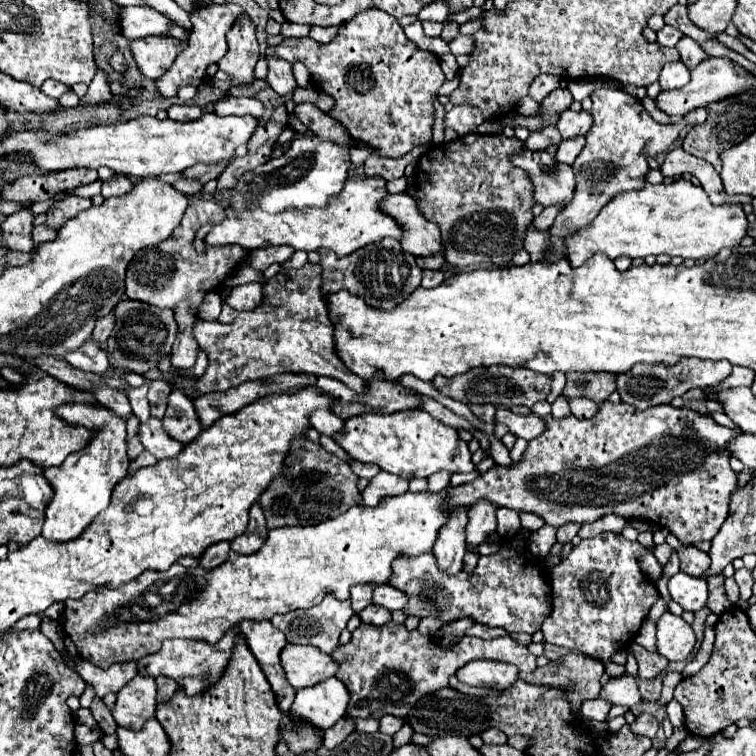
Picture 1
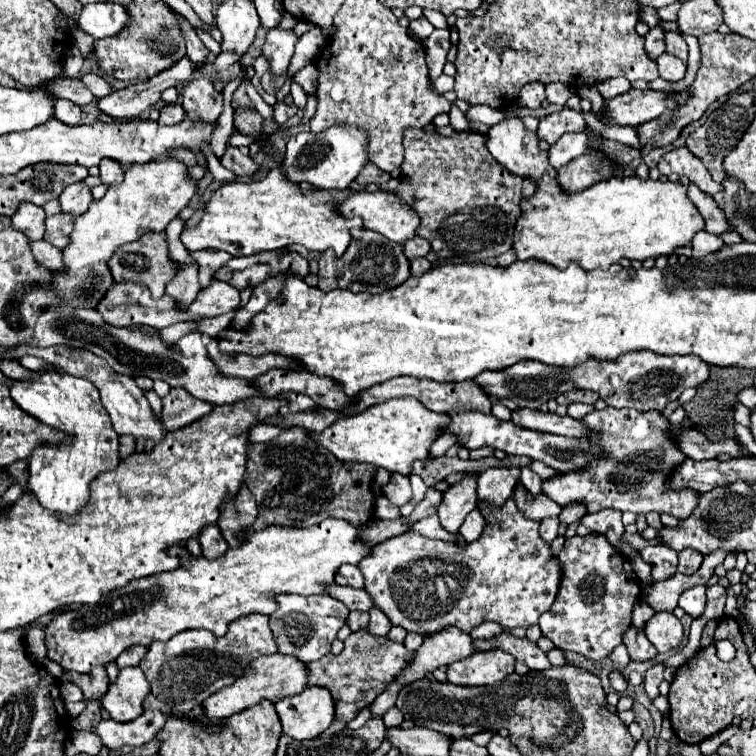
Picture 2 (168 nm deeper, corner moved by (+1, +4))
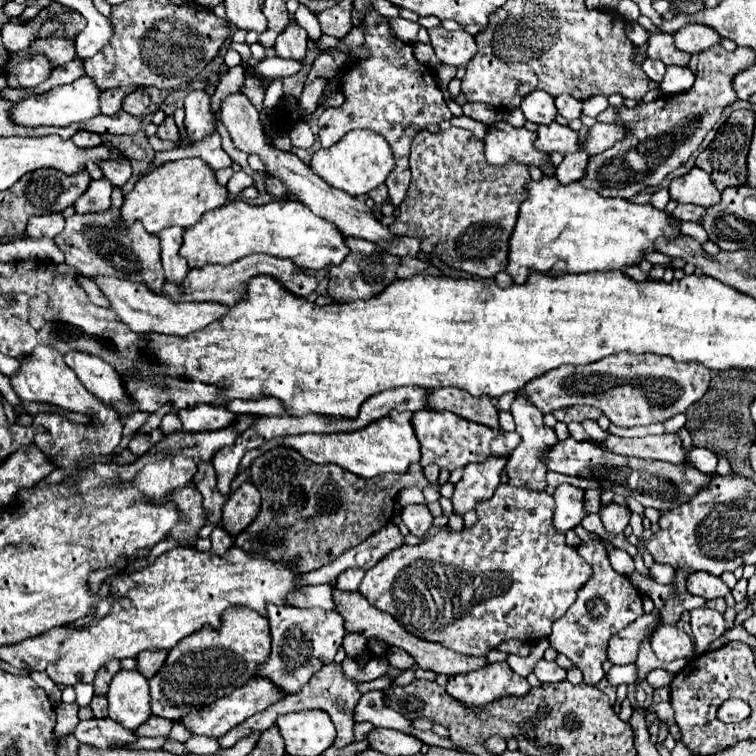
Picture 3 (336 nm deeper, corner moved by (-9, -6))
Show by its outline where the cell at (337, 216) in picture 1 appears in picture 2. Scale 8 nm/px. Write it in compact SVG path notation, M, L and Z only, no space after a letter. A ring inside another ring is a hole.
M273 168L263 180L257 182L227 182L219 190L215 190L205 204L205 214L201 216L199 224L195 228L185 228L181 232L181 242L189 252L195 250L223 250L231 256L251 256L263 250L279 250L287 248L289 244L301 244L309 252L325 252L333 250L335 256L341 256L349 242L351 242L351 228L363 228L359 218L339 218L337 210L333 210L333 202L341 202L345 194L351 194L351 190L321 190L311 194L301 194L297 184L289 184L279 168Z

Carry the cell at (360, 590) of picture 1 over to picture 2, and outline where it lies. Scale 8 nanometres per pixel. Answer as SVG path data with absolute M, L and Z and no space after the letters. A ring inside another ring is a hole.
M341 564L335 574L335 584L351 586L351 588L363 588L363 578L357 566L353 564Z

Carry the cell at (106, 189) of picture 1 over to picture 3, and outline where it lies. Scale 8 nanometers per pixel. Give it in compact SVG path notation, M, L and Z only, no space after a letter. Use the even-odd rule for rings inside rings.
M121 158L121 160L107 160L107 162L99 164L99 168L111 180L113 186L123 186L131 178L131 164L125 158Z

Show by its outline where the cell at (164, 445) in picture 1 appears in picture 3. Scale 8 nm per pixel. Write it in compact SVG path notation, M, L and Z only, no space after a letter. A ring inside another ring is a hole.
M71 352L65 356L65 364L77 374L83 386L103 400L107 406L113 402L125 402L127 390L123 388L121 376L109 364L103 364L99 356L87 356L79 352Z

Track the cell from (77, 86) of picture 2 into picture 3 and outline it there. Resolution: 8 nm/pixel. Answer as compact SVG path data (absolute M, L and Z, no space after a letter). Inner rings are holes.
M115 88L115 90L103 90L99 94L99 108L101 114L115 114L121 108L121 100L125 94L133 92L137 88Z

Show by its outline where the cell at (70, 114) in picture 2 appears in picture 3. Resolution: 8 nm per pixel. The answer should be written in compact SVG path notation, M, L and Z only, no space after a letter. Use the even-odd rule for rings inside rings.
M79 130L79 132L75 132L75 136L71 138L77 146L81 146L81 148L91 148L91 146L99 146L103 140L101 140L101 136L99 134L95 134L95 132L83 132L83 130Z

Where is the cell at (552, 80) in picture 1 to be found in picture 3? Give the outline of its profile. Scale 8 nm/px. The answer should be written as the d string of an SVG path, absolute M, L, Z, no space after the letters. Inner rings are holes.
M535 90L527 94L521 102L521 110L525 114L525 120L535 122L535 124L551 124L557 116L553 98L543 90Z

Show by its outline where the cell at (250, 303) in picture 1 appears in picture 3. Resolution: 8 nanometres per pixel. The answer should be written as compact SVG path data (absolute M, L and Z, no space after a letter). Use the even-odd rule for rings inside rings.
M97 276L93 278L101 292L109 298L111 310L137 334L173 334L173 336L187 336L195 330L205 328L207 324L219 320L229 312L229 306L225 304L207 304L207 302L173 302L169 296L155 294L145 284L111 278L111 276Z

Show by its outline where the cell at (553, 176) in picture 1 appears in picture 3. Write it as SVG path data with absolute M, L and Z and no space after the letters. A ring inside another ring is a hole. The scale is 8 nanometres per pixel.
M495 122L489 128L485 138L485 158L493 166L503 164L525 164L537 166L543 170L545 176L555 176L555 166L549 160L549 154L539 152L535 144L537 134L529 132L527 128L513 128L507 122Z

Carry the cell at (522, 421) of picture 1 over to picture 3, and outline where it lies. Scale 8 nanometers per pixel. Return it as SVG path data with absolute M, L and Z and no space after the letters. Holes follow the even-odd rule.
M607 432L603 442L597 442L603 450L633 456L643 460L663 460L671 464L685 464L689 450L683 448L681 438L677 434L659 434L659 436L645 436L645 438L621 438Z

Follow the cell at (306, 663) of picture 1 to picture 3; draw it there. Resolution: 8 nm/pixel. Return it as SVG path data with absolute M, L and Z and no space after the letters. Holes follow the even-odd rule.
M257 676L257 678L251 678L245 686L237 688L233 694L219 698L217 702L205 706L201 712L187 714L187 716L181 718L181 720L183 720L183 724L185 724L191 732L195 732L195 734L219 738L219 736L223 736L223 734L227 734L233 726L237 726L237 724L241 724L243 720L247 720L249 716L259 714L259 712L263 712L263 708L269 708L271 704L283 700L283 696L287 696L287 692L283 694L283 688L275 688L275 684L271 684L271 680L267 680L265 676Z

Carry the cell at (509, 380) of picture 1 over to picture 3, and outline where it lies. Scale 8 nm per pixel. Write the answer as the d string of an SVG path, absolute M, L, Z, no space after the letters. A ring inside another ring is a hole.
M619 352L595 364L561 366L545 372L543 376L529 380L521 392L527 392L527 400L531 400L543 414L567 406L589 404L597 406L615 426L645 426L651 422L665 422L671 416L685 412L707 392L709 380L711 372L695 362L683 364L655 354L637 356Z

